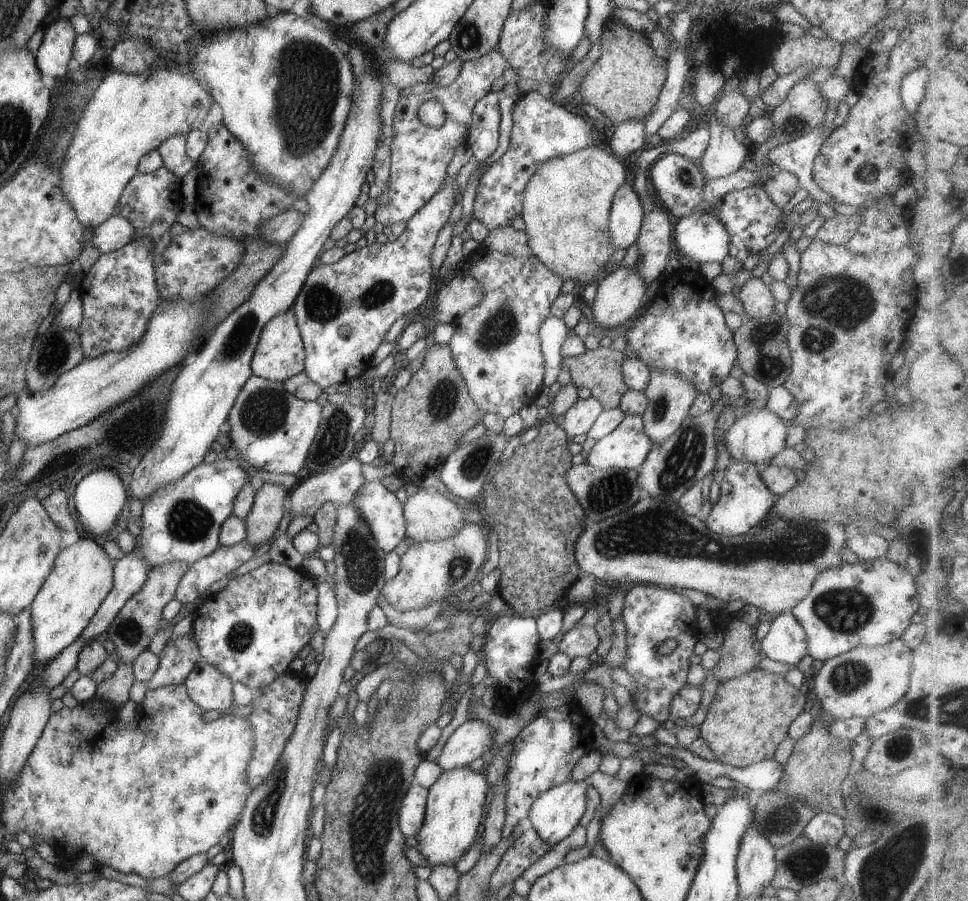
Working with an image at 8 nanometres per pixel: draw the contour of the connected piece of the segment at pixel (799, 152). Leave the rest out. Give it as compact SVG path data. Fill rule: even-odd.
M821 121L806 135L769 148L766 158L773 162L777 168L791 172L798 180L798 188L806 190L810 198L817 201L818 204L828 204L839 215L854 215L859 208L869 207L868 202L863 202L860 206L835 204L829 200L829 196L823 190L819 190L815 186L812 180L811 165L827 134L829 134L829 130Z

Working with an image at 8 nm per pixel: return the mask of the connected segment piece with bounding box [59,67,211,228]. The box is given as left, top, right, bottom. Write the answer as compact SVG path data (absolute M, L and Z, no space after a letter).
M159 68L155 72L143 74L127 74L108 69L95 88L91 100L85 104L73 129L71 142L65 150L63 164L59 164L59 190L61 196L71 204L77 220L85 228L99 226L103 220L107 220L123 187L137 173L139 159L146 152L156 149L169 136L182 134L185 137L191 130L197 130L207 116L209 106L210 94L183 68Z

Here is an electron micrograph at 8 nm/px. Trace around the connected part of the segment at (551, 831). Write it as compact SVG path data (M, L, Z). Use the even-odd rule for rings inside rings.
M569 778L567 782L546 790L531 803L527 818L531 822L533 830L537 832L539 840L543 840L543 844L549 844L549 846L557 844L568 834L571 834L571 830L578 825L579 818L583 814L585 792L587 792L589 785L588 778L579 782Z

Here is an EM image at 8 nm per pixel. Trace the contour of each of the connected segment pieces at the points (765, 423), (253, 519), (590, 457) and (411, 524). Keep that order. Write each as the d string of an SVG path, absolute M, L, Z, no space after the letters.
M751 408L735 417L735 422L729 425L725 436L723 436L725 454L729 454L731 461L748 462L754 465L767 465L767 462L777 456L785 448L785 437L787 436L787 424L769 412L766 408Z
M263 483L254 493L251 510L245 516L244 538L253 548L257 549L267 542L277 530L277 523L286 506L287 494L288 490L283 486L270 483Z
M629 415L617 428L596 440L584 457L587 464L599 470L638 469L651 447L651 440L643 432L642 416Z
M420 487L418 492L406 498L402 505L403 517L405 523L405 535L414 542L436 541L451 538L453 534L459 532L459 528L466 521L466 514L461 504L454 504L449 498L437 491L428 491Z

